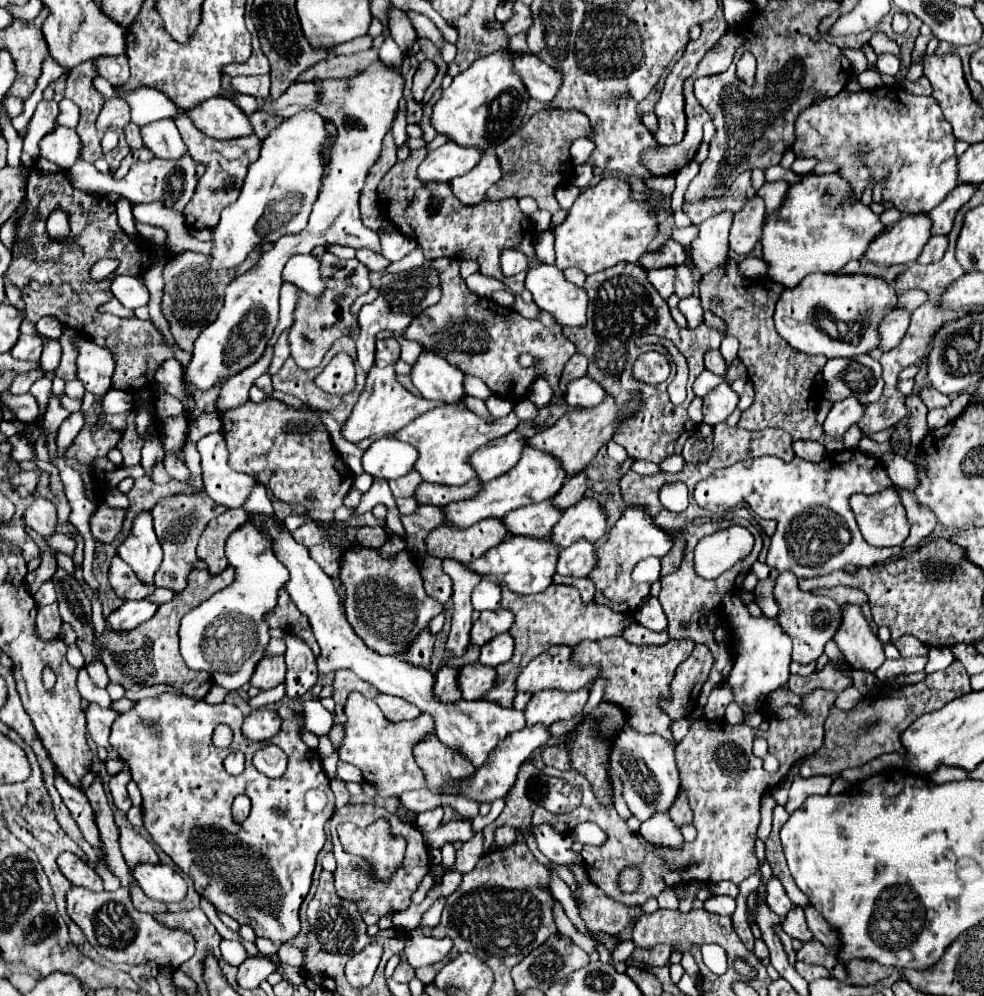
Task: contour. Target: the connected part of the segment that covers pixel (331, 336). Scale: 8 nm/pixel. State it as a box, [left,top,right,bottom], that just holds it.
[289,252,371,370]

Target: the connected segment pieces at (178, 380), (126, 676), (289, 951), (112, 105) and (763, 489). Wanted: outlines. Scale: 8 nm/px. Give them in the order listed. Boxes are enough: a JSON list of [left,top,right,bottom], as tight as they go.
[[155,358,195,412],[101,568,233,700],[279,942,305,968],[96,98,131,131],[693,450,937,578]]

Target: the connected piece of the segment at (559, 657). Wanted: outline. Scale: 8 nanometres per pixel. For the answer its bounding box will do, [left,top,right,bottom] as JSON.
[515,646,597,694]

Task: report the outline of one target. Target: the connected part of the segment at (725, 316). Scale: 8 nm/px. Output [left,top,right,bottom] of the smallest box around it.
[699,260,829,440]

